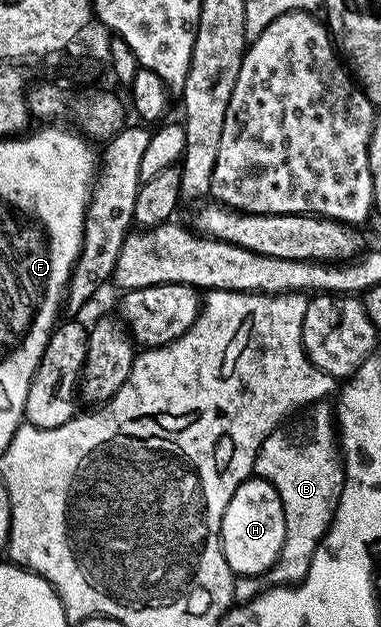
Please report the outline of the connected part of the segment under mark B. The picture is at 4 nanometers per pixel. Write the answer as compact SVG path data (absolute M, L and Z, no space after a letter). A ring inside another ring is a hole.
M323 400L313 403L308 413L310 415L306 418L306 435L302 442L289 442L282 432L275 432L268 435L258 450L254 461L254 474L270 481L279 493L286 531L279 558L266 573L259 575L256 581L249 577L239 577L235 581L235 603L252 600L260 593L260 587L296 586L302 582L312 564L316 548L322 543L322 537L328 532L334 519L346 479L346 469L342 467L342 452L338 445L336 410L329 401Z

